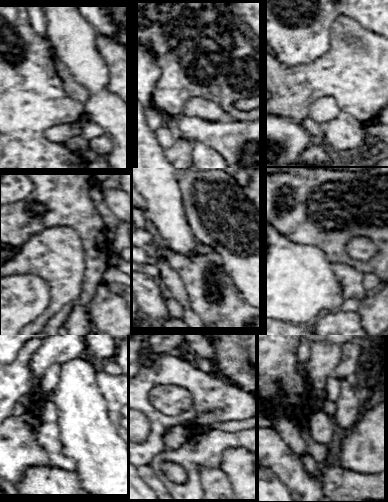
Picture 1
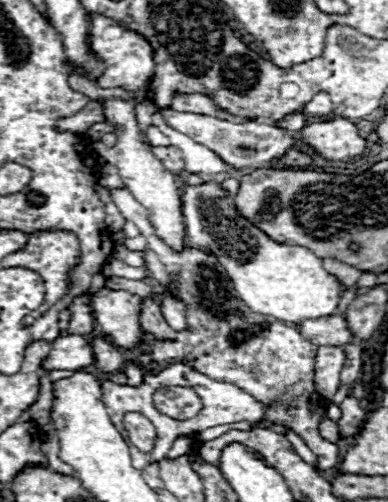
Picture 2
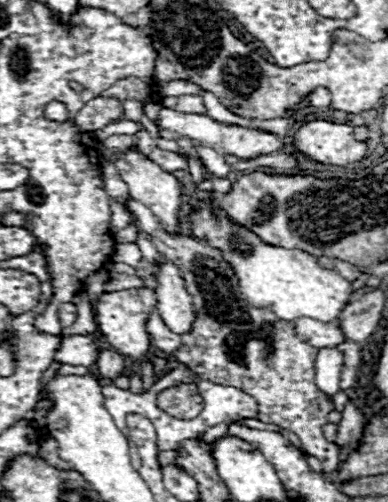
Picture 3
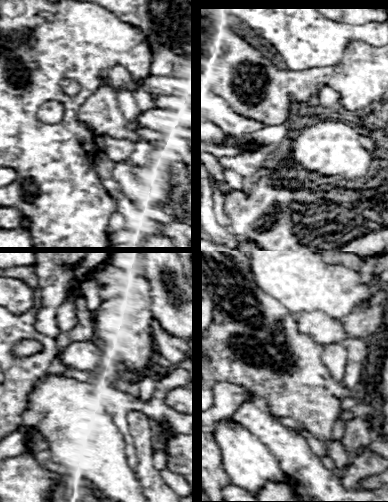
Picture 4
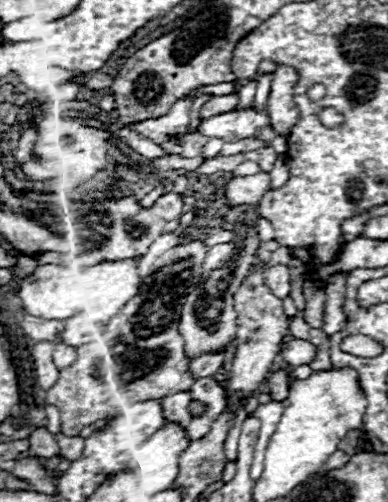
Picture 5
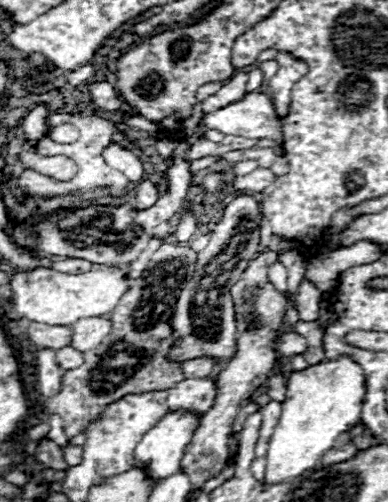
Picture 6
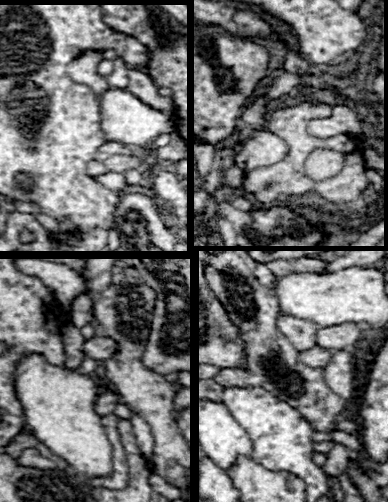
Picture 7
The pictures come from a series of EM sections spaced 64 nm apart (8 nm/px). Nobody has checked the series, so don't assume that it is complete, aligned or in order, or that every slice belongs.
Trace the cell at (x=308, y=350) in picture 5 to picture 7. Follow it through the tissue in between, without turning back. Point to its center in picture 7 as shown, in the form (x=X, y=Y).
(x=100, y=349)

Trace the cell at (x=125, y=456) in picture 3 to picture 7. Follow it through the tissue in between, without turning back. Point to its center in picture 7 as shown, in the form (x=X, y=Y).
(x=60, y=404)

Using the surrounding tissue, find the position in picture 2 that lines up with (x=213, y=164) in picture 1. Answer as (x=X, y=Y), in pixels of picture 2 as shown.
(x=205, y=161)

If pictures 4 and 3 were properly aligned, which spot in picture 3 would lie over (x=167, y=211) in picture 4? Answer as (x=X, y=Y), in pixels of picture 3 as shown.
(x=170, y=220)

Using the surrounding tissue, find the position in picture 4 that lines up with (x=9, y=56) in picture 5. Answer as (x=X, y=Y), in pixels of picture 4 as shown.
(x=385, y=65)

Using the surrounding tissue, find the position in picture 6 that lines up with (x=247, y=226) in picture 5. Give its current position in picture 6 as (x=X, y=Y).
(x=246, y=221)

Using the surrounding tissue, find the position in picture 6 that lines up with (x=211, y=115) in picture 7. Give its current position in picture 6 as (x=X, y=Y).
(x=172, y=120)

